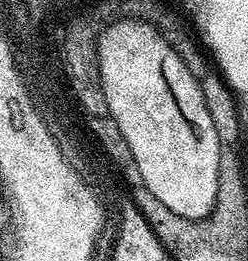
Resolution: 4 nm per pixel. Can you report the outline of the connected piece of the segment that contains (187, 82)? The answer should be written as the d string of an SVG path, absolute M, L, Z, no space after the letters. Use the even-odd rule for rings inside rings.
M117 19L106 26L98 39L98 73L101 76L101 96L103 98L104 108L107 113L113 117L113 125L123 135L131 155L135 159L135 167L139 167L141 176L141 185L148 196L154 197L164 207L169 209L175 215L183 216L187 220L203 222L209 216L213 205L213 195L219 185L219 159L220 159L220 141L219 135L215 131L215 123L211 119L211 111L207 111L207 103L203 99L203 91L191 75L187 63L176 53L165 37L161 37L156 29L147 22L136 19Z

